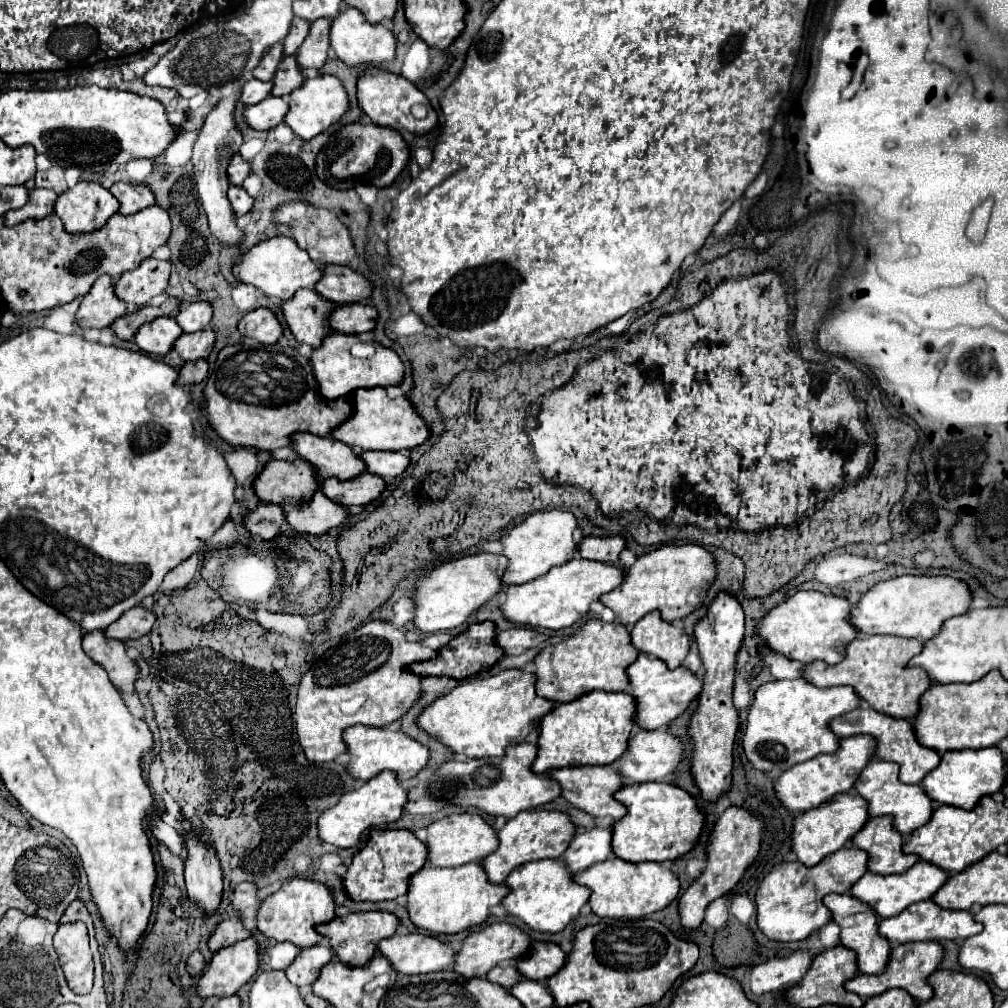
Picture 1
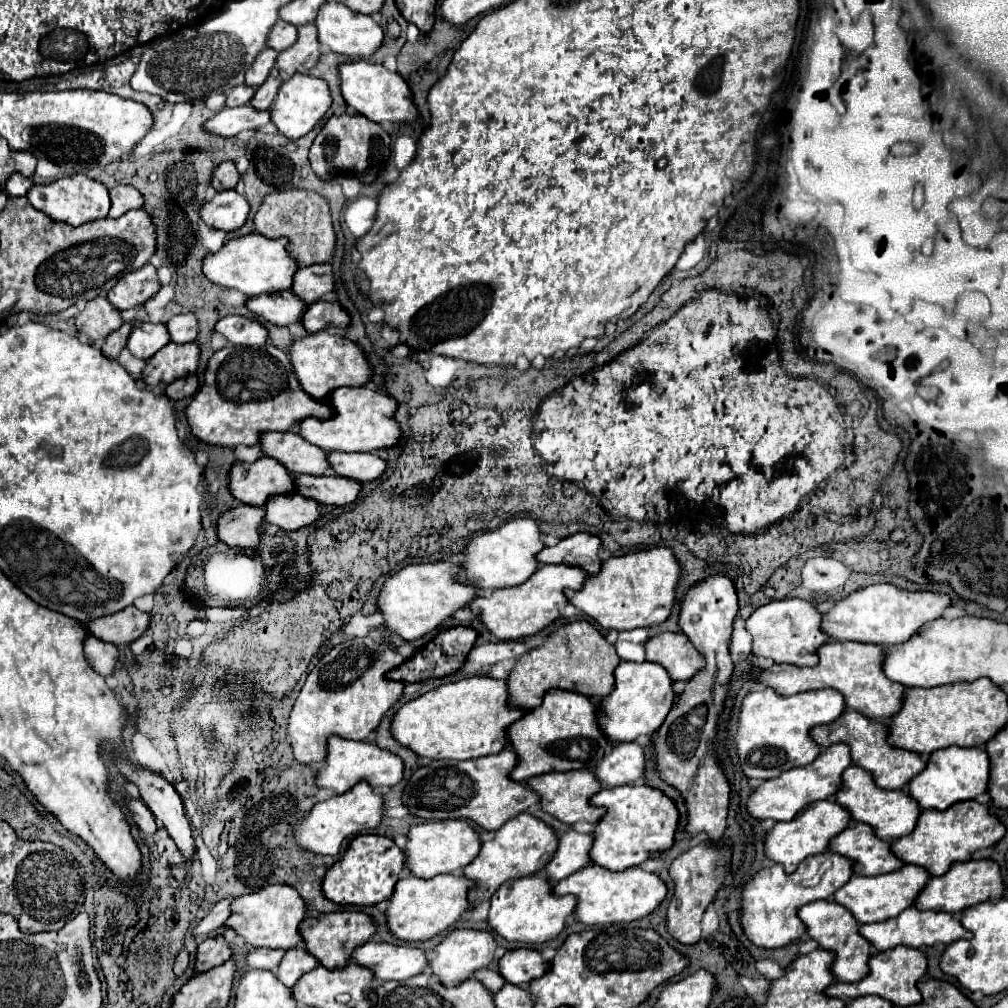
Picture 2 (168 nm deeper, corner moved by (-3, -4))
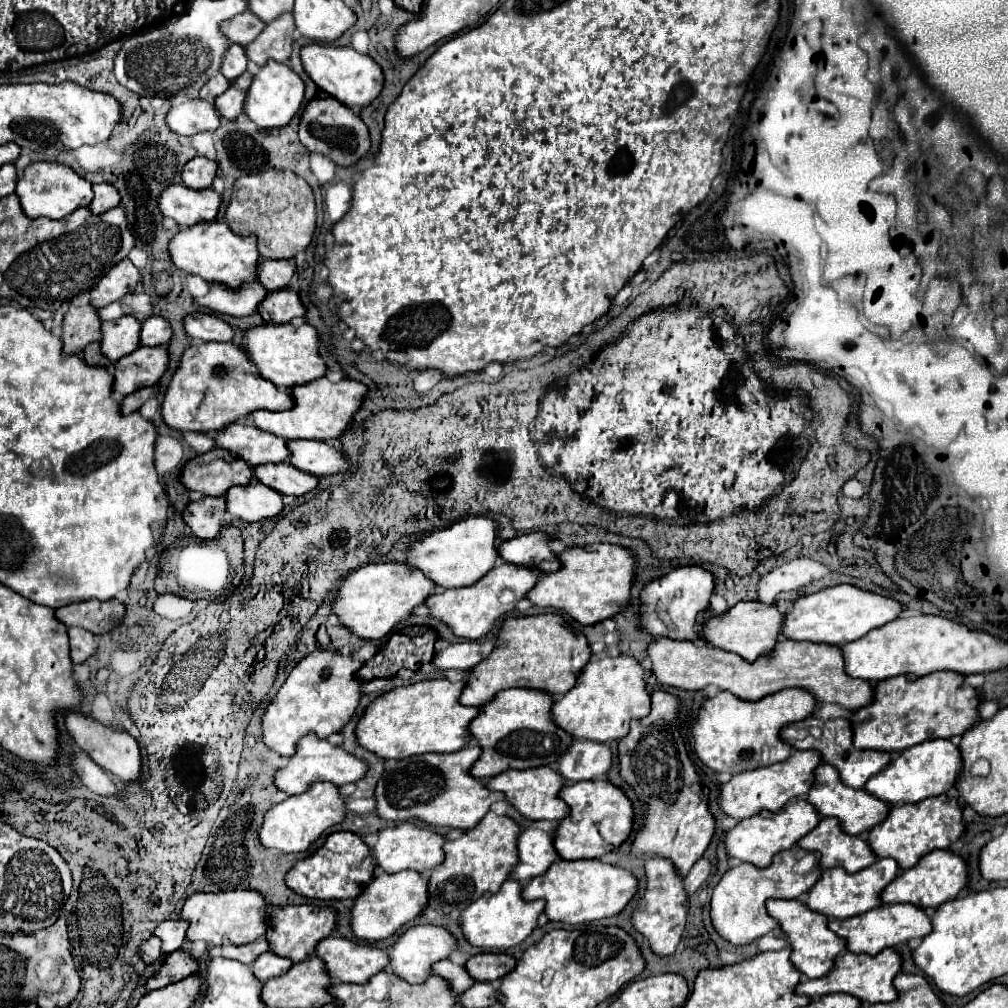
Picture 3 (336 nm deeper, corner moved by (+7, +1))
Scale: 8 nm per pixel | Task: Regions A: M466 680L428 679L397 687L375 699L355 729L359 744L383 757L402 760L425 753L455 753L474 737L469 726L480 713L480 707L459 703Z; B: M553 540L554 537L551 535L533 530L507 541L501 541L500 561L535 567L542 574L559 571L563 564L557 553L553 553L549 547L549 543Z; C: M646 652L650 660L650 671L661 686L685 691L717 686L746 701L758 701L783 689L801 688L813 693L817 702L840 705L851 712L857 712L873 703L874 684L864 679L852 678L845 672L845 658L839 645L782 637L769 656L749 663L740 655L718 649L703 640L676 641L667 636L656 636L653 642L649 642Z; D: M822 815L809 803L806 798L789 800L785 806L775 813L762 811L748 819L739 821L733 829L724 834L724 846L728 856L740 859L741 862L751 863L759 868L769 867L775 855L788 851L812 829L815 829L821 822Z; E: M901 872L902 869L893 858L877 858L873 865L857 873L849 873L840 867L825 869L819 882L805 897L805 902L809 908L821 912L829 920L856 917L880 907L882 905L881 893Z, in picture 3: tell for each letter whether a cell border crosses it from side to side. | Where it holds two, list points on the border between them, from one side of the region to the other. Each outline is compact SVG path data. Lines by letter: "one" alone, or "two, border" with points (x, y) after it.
A: one
B: one
C: one
D: one
E: one

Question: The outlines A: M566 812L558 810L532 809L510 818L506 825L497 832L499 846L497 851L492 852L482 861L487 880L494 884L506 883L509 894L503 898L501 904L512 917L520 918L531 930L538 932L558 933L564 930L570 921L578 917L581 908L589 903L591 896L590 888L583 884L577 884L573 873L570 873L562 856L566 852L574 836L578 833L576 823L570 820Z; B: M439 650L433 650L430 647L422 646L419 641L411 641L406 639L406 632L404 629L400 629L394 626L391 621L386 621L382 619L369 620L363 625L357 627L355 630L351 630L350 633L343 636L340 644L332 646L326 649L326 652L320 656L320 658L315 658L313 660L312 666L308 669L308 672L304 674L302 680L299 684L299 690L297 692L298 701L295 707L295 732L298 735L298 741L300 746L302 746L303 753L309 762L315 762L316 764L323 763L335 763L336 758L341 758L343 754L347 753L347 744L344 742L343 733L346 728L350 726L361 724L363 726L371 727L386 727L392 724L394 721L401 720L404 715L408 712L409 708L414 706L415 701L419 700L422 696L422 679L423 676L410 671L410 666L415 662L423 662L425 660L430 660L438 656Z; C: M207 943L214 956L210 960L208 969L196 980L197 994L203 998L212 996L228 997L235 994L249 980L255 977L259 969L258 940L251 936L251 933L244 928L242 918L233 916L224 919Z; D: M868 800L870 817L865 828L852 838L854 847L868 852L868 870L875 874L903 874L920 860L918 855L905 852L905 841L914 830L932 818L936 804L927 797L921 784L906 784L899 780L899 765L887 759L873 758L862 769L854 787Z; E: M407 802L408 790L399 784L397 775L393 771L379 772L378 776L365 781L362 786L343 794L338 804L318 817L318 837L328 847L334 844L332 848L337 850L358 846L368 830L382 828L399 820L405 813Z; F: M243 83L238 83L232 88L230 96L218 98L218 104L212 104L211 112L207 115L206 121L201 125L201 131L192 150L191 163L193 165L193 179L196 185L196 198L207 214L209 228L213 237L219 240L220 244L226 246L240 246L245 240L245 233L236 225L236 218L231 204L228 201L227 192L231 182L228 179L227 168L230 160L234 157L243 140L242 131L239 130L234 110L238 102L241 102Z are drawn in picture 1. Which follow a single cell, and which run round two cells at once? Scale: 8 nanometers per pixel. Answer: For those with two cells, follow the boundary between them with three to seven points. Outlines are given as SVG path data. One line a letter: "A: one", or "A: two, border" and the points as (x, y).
A: two, border (561, 857), (535, 859), (522, 863), (505, 878), (505, 882)
B: one
C: two, border (250, 934), (248, 937), (221, 947), (214, 953)
D: two, border (871, 817), (884, 814), (890, 815), (893, 818), (893, 826), (905, 838)
E: one
F: one

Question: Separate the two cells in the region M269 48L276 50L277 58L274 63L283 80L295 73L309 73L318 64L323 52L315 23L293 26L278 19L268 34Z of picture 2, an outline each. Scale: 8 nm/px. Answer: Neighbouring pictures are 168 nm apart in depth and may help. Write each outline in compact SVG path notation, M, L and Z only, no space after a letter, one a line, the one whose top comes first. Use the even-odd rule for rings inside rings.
M278 19L277 23L272 26L271 31L268 34L267 46L273 48L273 50L276 50L278 53L293 45L295 40L297 40L296 26Z
M315 23L297 26L297 40L284 51L278 52L274 63L283 80L295 73L309 73L309 70L318 64L320 54L323 52Z

